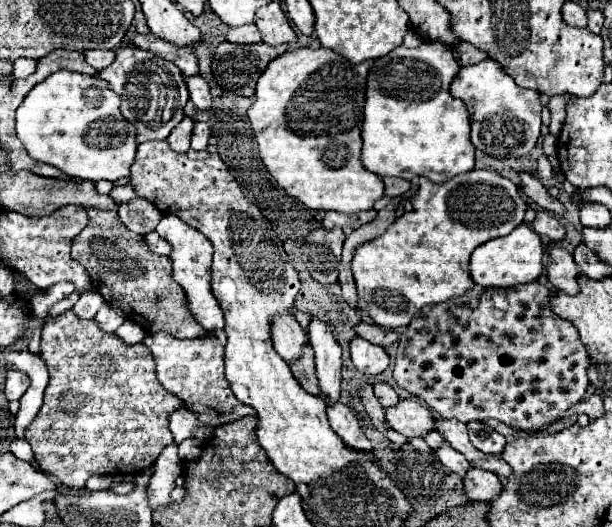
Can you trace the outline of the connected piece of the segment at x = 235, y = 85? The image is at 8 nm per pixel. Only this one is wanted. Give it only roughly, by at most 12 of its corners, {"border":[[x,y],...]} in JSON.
{"border":[[218,44],[212,74],[218,86],[254,96],[268,62],[288,46]]}

